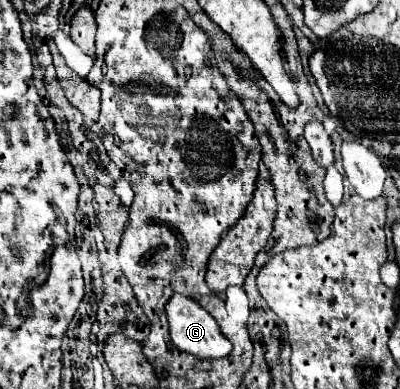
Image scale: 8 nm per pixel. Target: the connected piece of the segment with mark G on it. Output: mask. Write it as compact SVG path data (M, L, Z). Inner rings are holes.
M174 293L172 299L166 303L166 315L170 321L170 339L180 351L190 353L198 359L222 359L232 351L232 343L222 335L214 317L192 297Z

